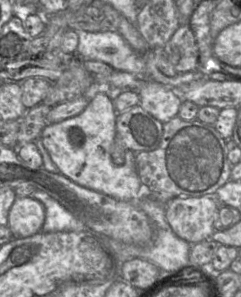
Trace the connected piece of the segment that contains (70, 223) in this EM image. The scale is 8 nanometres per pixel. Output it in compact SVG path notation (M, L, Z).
M36 190L32 193L31 198L40 201L45 207L43 232L82 232L89 230L81 220L77 219L47 193Z

